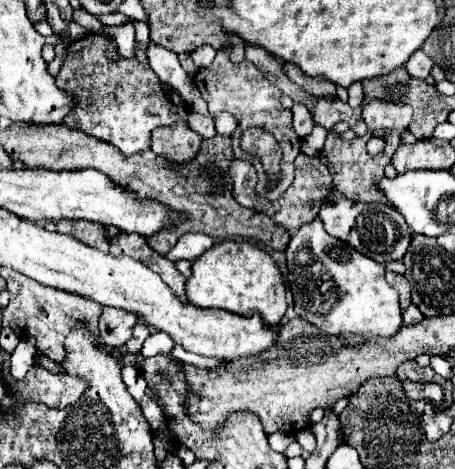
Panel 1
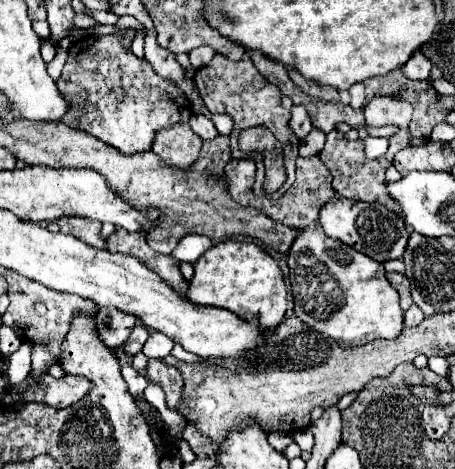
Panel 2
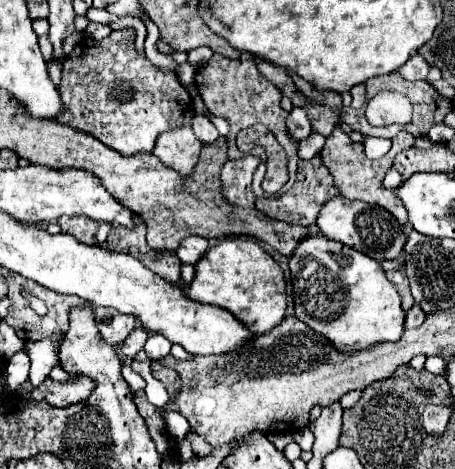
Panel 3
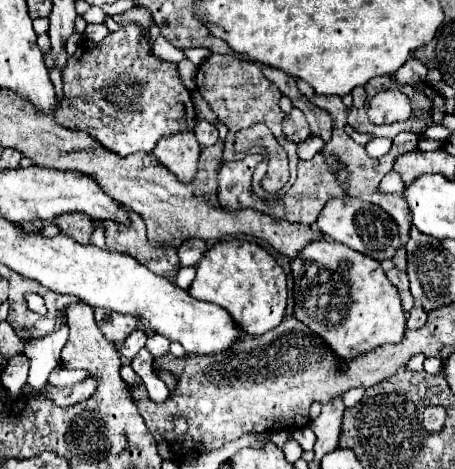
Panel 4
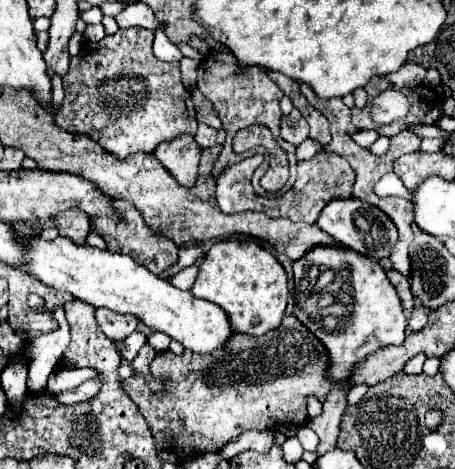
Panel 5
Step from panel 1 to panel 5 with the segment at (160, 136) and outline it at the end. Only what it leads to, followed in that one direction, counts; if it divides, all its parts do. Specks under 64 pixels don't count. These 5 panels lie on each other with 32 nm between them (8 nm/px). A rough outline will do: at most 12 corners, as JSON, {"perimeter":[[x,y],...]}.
{"perimeter":[[192,136],[162,142],[154,156],[178,184],[196,184],[200,148]]}

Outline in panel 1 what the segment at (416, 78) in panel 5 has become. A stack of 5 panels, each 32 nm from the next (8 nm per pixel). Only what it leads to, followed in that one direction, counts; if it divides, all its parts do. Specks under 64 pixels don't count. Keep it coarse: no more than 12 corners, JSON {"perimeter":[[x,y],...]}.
{"perimeter":[[422,50],[404,64],[410,76],[430,74],[434,62]]}

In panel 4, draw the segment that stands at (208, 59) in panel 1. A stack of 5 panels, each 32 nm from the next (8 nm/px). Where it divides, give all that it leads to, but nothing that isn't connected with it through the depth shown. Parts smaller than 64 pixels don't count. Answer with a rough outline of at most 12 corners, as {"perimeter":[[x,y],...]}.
{"perimeter":[[186,48],[186,58],[202,64],[212,52],[208,48]]}

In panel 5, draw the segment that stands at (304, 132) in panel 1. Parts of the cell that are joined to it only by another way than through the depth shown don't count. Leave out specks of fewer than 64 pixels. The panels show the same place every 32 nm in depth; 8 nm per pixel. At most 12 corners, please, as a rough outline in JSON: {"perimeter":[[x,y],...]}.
{"perimeter":[[294,108],[280,120],[280,134],[298,146],[308,138],[308,122]]}

